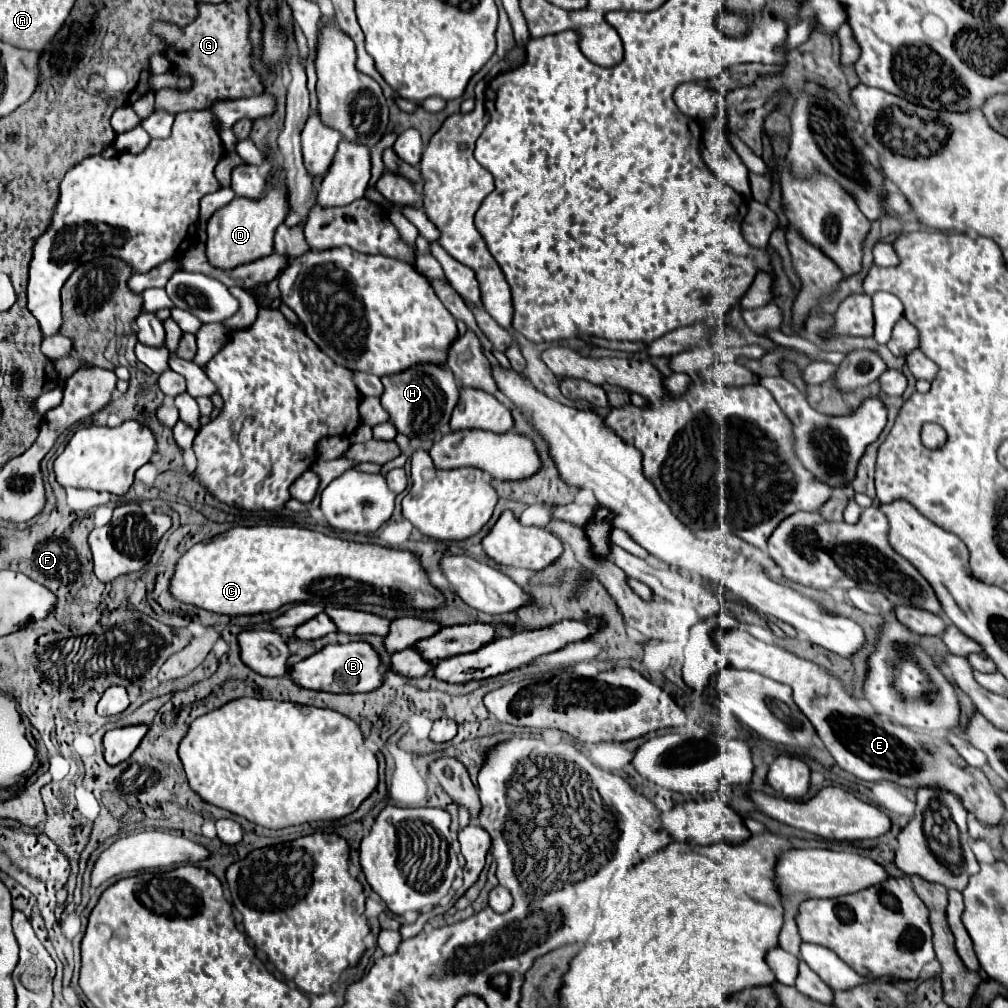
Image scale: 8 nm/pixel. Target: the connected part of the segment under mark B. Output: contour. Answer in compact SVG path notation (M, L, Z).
M346 643L346 645L326 645L322 651L298 661L290 667L288 675L298 687L312 691L328 691L328 693L366 693L376 689L384 675L378 671L380 659L376 651L368 643Z

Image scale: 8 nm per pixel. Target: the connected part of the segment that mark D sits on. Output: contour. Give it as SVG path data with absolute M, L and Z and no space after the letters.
M282 167L278 169L280 183L266 185L266 191L260 199L236 197L222 209L218 209L208 221L208 241L206 241L206 257L214 267L232 269L240 263L250 263L260 257L268 257L274 251L274 235L280 223L284 223L288 215L288 191L282 183Z

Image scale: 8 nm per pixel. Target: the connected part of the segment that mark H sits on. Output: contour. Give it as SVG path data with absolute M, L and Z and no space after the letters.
M418 363L400 373L382 377L382 383L384 383L382 405L390 413L390 419L400 433L408 435L410 439L420 439L422 445L434 443L436 439L448 433L448 419L460 395L460 389L448 365Z

